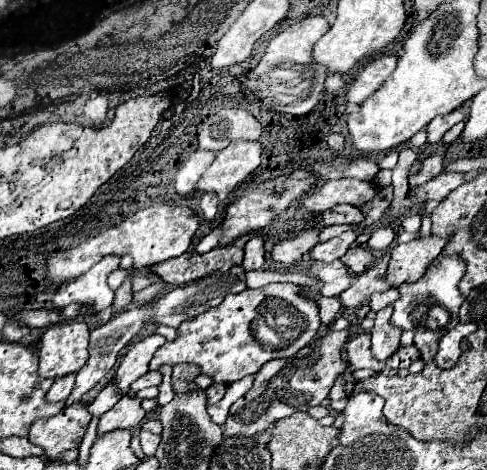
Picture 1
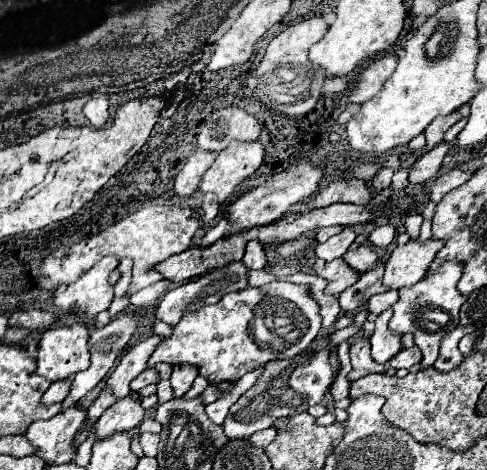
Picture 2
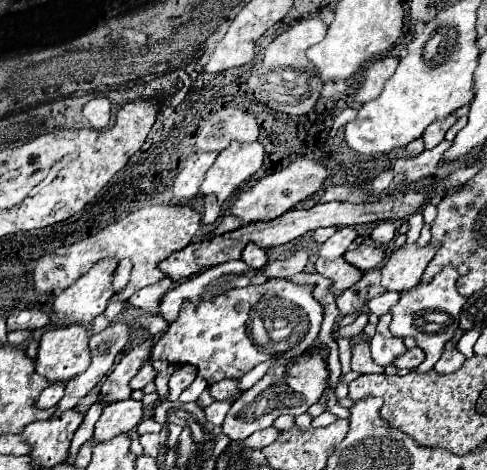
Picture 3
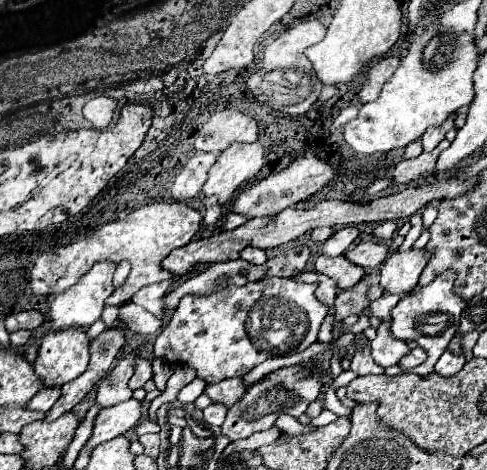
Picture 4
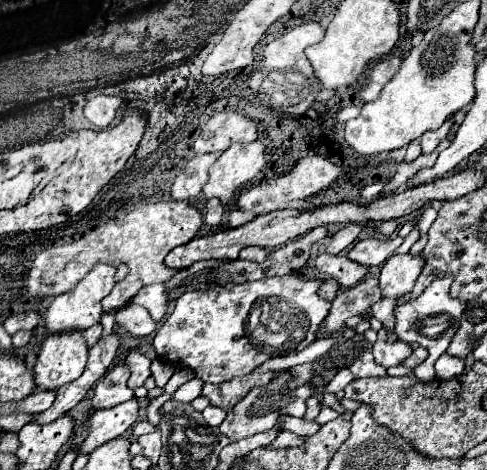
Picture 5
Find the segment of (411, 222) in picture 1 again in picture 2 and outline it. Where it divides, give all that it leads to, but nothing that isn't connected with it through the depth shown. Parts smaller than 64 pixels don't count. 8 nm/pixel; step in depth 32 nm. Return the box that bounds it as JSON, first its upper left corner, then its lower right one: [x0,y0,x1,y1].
[404,212,422,240]

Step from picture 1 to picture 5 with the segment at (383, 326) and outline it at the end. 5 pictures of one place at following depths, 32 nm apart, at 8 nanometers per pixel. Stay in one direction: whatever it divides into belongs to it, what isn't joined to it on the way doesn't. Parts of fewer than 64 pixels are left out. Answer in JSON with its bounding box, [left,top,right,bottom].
[372,328,412,368]

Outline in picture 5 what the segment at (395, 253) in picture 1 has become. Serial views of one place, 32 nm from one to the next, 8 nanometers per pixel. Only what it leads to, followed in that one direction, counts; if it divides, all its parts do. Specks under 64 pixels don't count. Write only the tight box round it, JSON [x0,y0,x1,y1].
[380,254,422,298]

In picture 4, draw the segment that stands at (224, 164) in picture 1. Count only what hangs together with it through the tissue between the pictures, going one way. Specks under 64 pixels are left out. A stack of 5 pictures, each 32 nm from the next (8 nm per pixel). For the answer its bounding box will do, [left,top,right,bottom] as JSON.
[202,142,264,204]

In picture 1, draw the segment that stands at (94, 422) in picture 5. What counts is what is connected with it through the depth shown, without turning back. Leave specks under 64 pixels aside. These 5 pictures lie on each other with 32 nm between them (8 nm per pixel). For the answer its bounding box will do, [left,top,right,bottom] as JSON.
[98,396,146,436]

